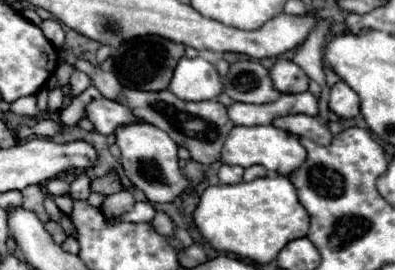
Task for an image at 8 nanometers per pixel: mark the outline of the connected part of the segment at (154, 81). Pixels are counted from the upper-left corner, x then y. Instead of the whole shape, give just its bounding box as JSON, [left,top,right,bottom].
[115,36,185,90]

